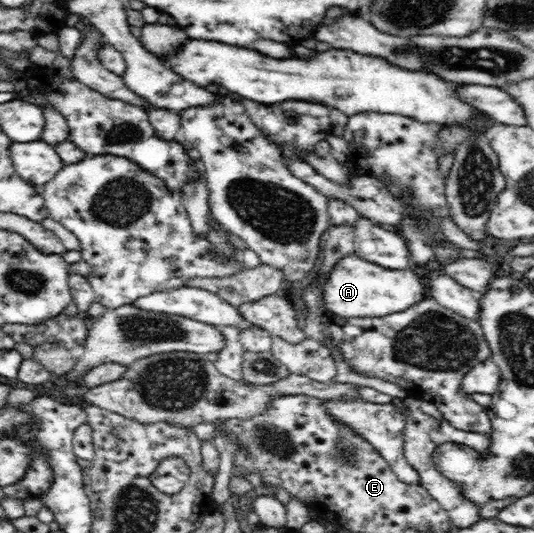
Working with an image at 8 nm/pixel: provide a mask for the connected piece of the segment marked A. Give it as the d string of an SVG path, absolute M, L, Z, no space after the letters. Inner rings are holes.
M355 253L343 257L333 270L324 285L325 306L343 318L384 317L415 306L429 296L426 285L414 271L390 271L356 257Z

